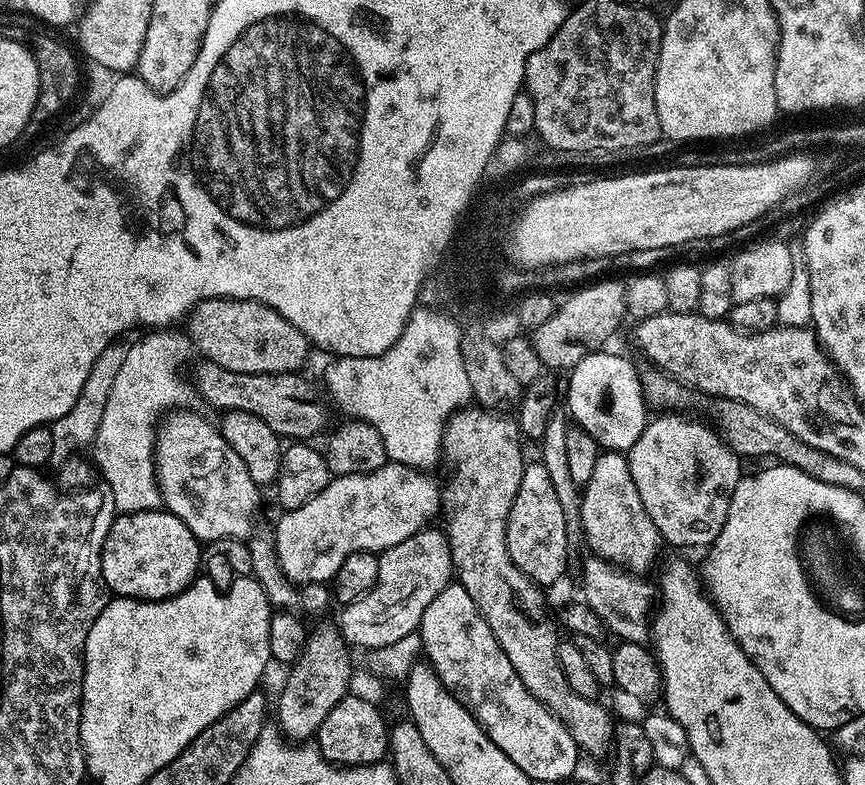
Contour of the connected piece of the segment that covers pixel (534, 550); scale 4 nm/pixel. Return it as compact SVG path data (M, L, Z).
M528 462L524 465L522 486L518 486L518 494L514 498L514 506L510 506L506 522L506 546L514 566L538 585L558 583L568 568L570 547L566 538L566 519L550 482L549 471L542 463Z

